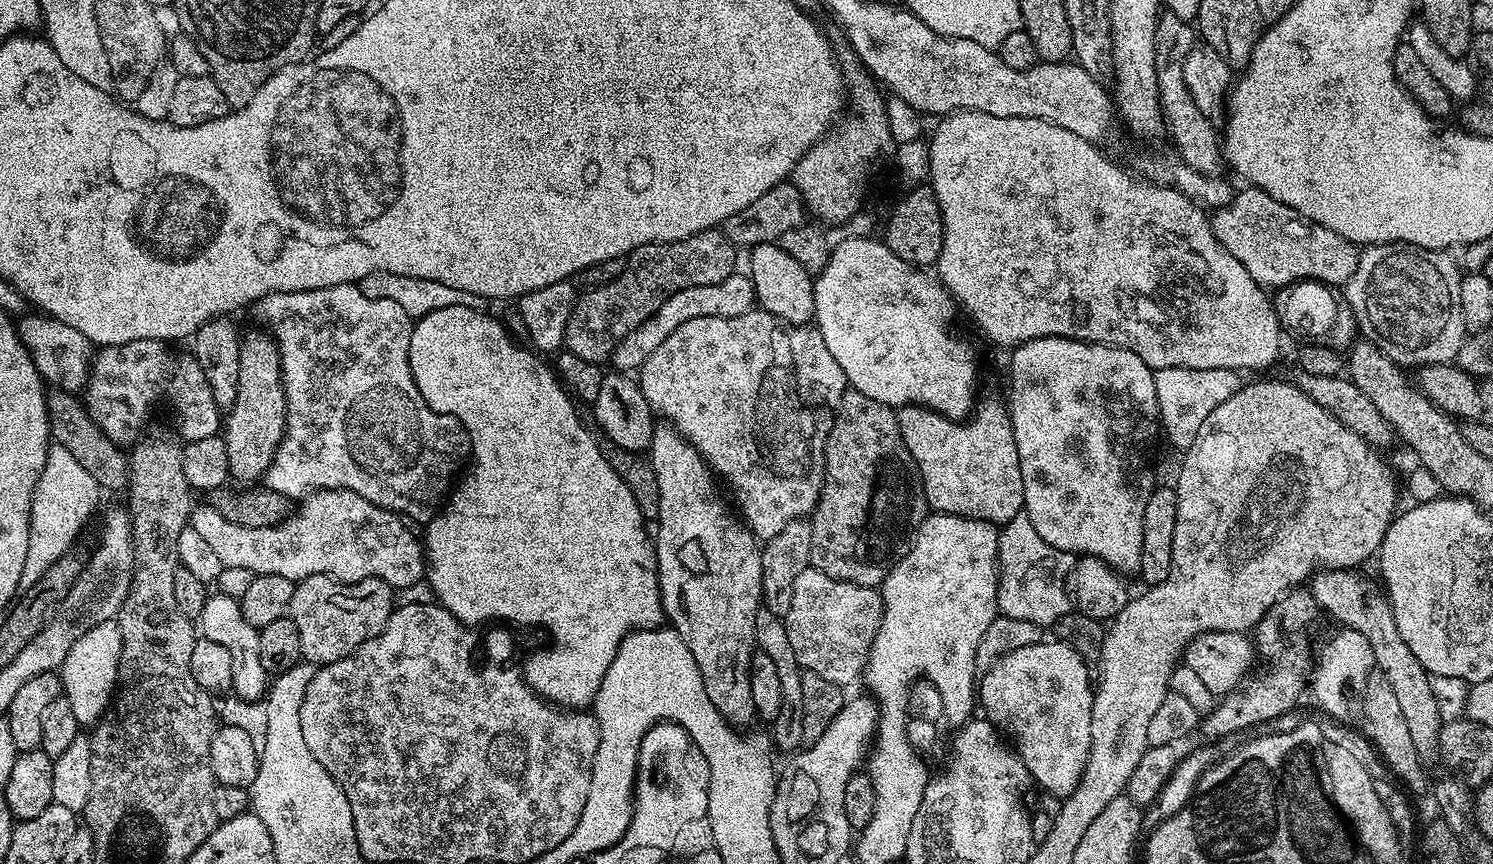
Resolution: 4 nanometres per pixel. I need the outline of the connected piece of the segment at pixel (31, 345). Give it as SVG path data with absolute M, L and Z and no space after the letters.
M24 314L15 321L16 333L26 346L34 366L45 385L61 392L73 394L83 393L88 386L88 373L92 367L94 345L86 338L86 334L78 334L74 326L66 326L66 322L58 322L47 314Z

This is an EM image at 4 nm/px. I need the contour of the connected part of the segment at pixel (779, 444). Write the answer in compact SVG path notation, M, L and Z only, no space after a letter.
M763 310L738 314L738 318L694 318L678 326L678 330L674 330L674 334L670 334L670 338L666 338L666 342L662 342L662 346L658 346L658 350L654 350L650 358L646 358L646 362L638 370L638 383L655 415L660 418L665 416L668 419L665 421L696 448L713 473L723 483L724 480L728 483L728 488L736 499L735 507L757 541L767 542L774 539L787 524L807 517L815 510L824 485L824 447L846 391L842 366L834 362L834 354L830 354L826 342L822 342L819 328L796 326L789 331L775 316Z

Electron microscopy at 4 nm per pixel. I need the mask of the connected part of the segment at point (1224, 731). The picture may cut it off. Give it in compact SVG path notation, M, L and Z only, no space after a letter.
M1308 590L1290 591L1266 610L1254 629L1254 647L1259 659L1268 663L1268 669L1261 676L1245 679L1237 691L1222 697L1216 707L1203 717L1198 728L1201 737L1209 736L1209 741L1216 742L1220 740L1219 736L1232 736L1243 728L1255 729L1301 703L1300 691L1303 688L1305 691L1306 681L1314 668L1314 648L1308 645L1308 627L1315 622L1316 614L1316 599Z

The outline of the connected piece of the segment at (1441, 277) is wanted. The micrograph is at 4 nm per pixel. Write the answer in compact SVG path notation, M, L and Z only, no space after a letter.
M1369 244L1360 252L1354 274L1343 285L1342 293L1363 339L1382 350L1395 364L1446 364L1455 361L1466 339L1466 325L1462 318L1460 282L1462 272L1456 269L1449 253L1435 248L1420 248L1416 244Z

